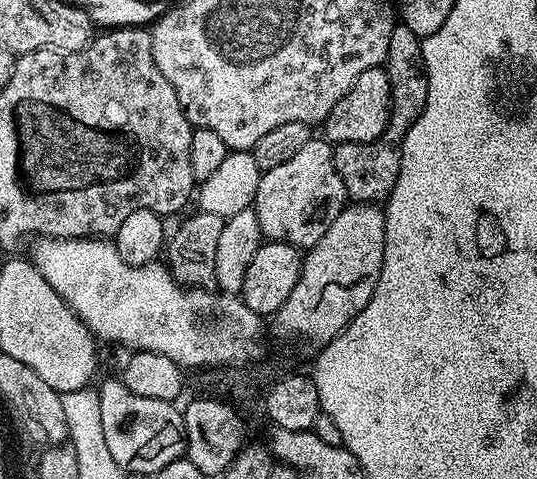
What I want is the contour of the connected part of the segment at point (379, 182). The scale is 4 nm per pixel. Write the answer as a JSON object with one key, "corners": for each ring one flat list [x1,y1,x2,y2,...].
{"corners":[[398,23,394,31,390,31,390,47,386,50,386,59,382,67,390,79,392,109,388,112,388,126,383,139,366,143,346,143,333,148,334,171,342,175,342,183,353,202,380,203,392,194,400,170,400,150,388,141,403,141,408,128,416,122,418,115,422,115,426,107,428,80,422,59,421,40,421,37,414,35,414,31,410,31,410,27,403,23]]}

